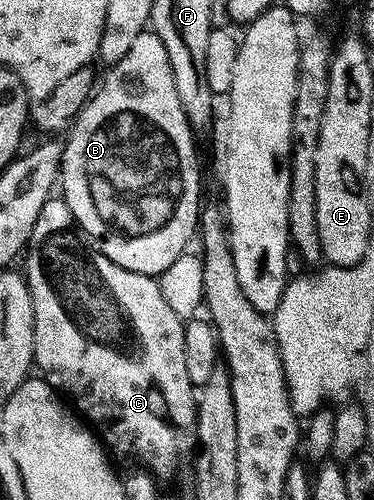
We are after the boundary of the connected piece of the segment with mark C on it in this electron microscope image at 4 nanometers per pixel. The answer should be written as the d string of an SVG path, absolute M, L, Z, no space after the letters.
M50 199L47 207L43 207L43 215L39 215L39 223L29 241L28 257L27 280L31 299L35 303L35 365L39 373L41 369L40 376L52 389L57 390L58 394L64 395L72 402L76 412L92 426L98 438L107 446L110 454L118 453L119 456L126 457L129 461L142 461L145 464L142 466L158 479L175 476L180 471L185 456L189 452L192 454L199 445L197 437L199 393L191 381L190 372L187 371L186 322L179 315L175 315L175 311L171 311L167 299L163 299L160 280L132 273L111 263L111 259L102 255L85 236L85 232L77 226L75 215L70 211L69 205L64 199Z

